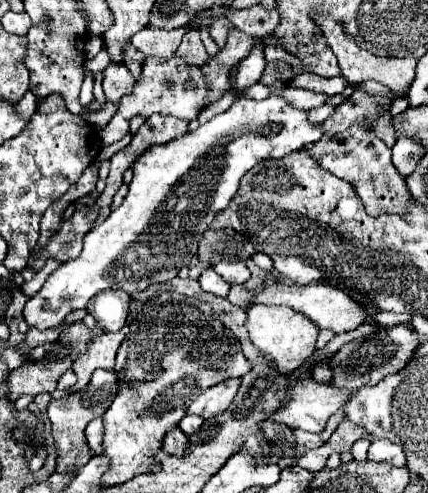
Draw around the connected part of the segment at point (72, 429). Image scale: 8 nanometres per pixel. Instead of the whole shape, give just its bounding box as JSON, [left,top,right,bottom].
[47,371,117,473]

